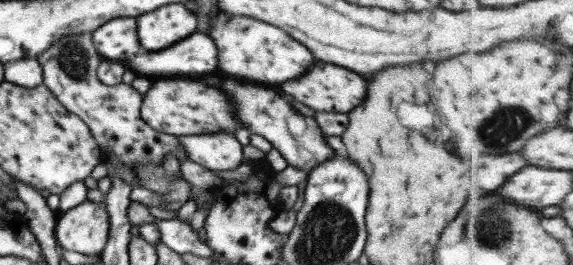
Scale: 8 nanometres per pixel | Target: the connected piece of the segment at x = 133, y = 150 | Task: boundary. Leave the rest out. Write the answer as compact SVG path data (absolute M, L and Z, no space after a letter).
M88 32L84 34L72 34L56 42L52 48L37 56L37 61L43 68L43 83L54 93L58 102L86 122L94 140L98 142L100 149L108 148L110 153L129 169L142 169L146 165L163 165L167 155L179 160L188 160L186 149L180 143L180 139L172 134L164 134L150 127L140 116L142 106L142 94L136 92L136 88L130 84L120 82L114 85L104 84L97 76L98 62L100 56L92 44L92 36Z

